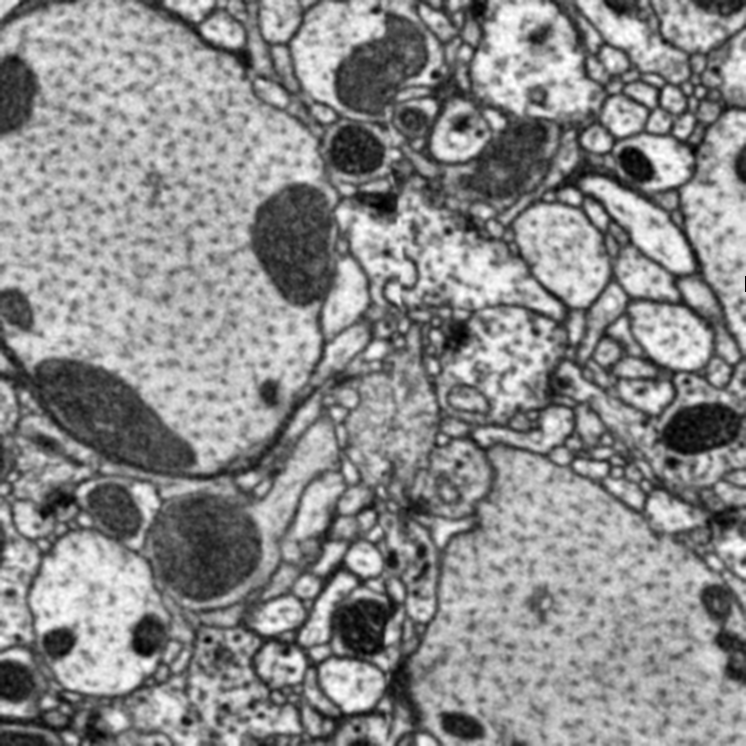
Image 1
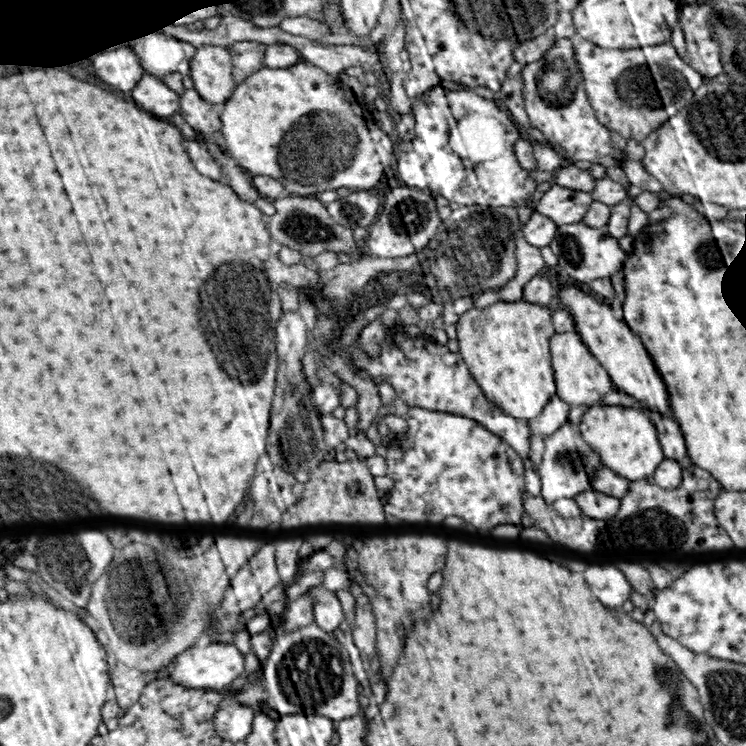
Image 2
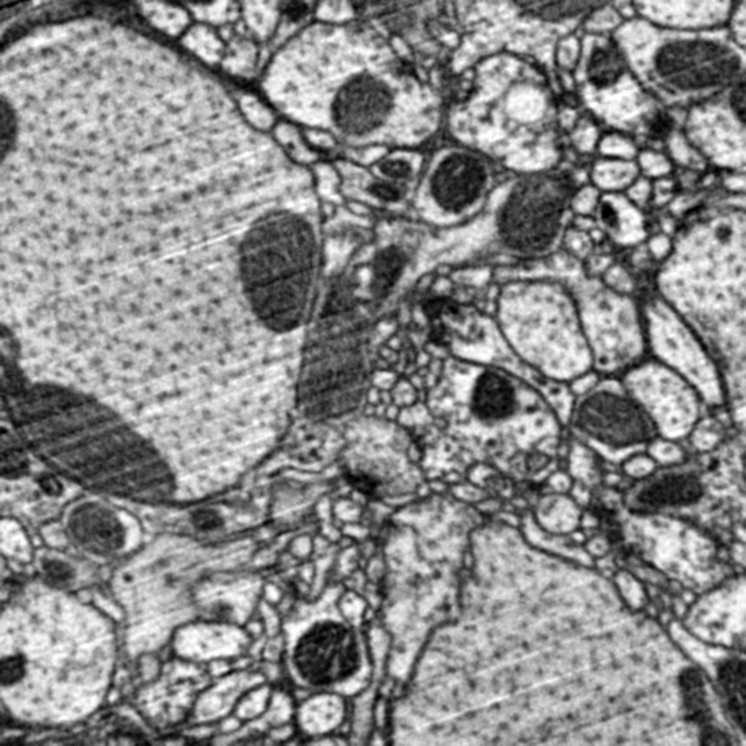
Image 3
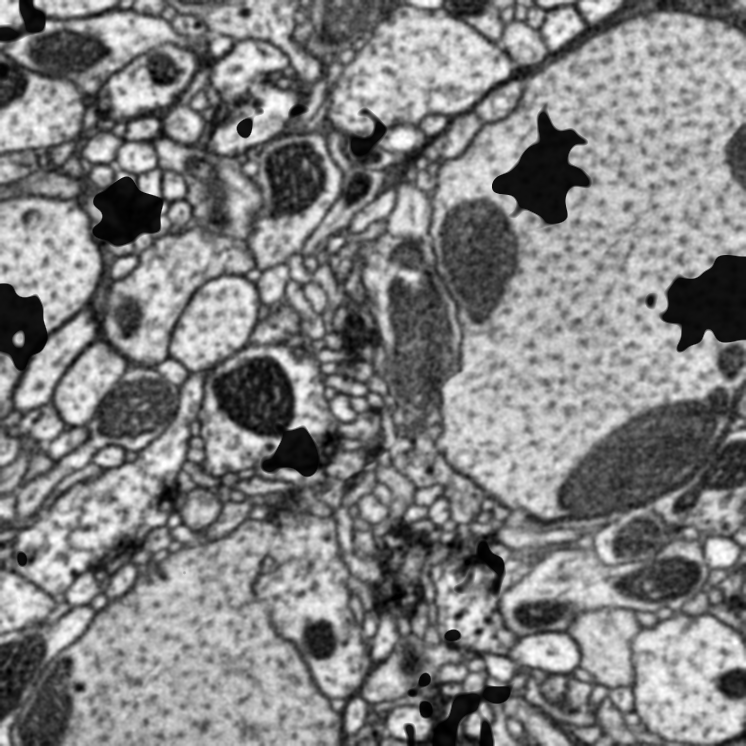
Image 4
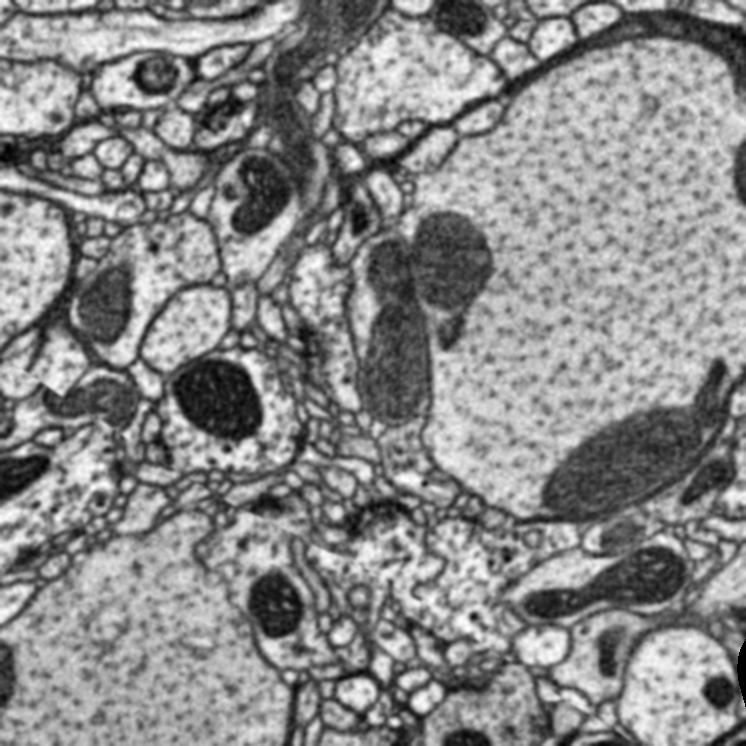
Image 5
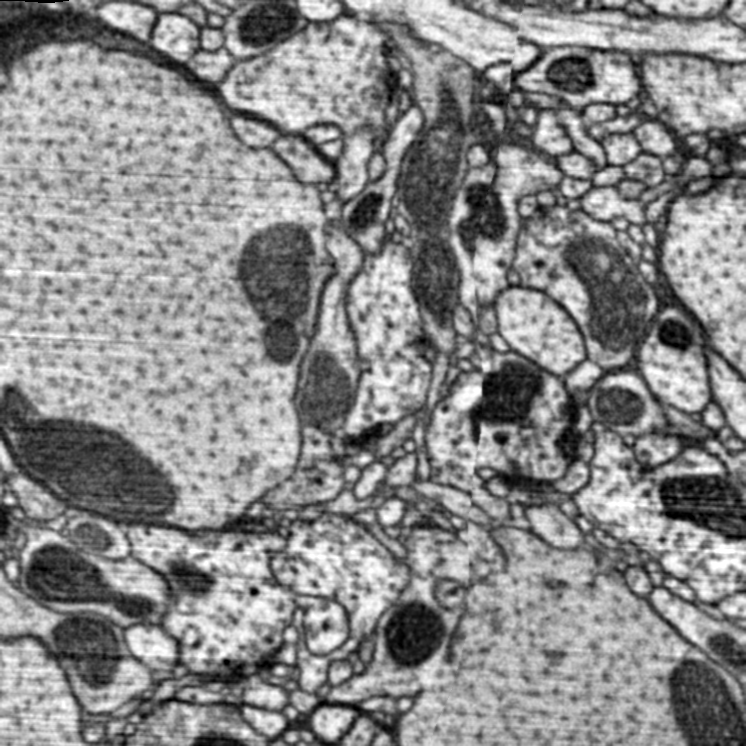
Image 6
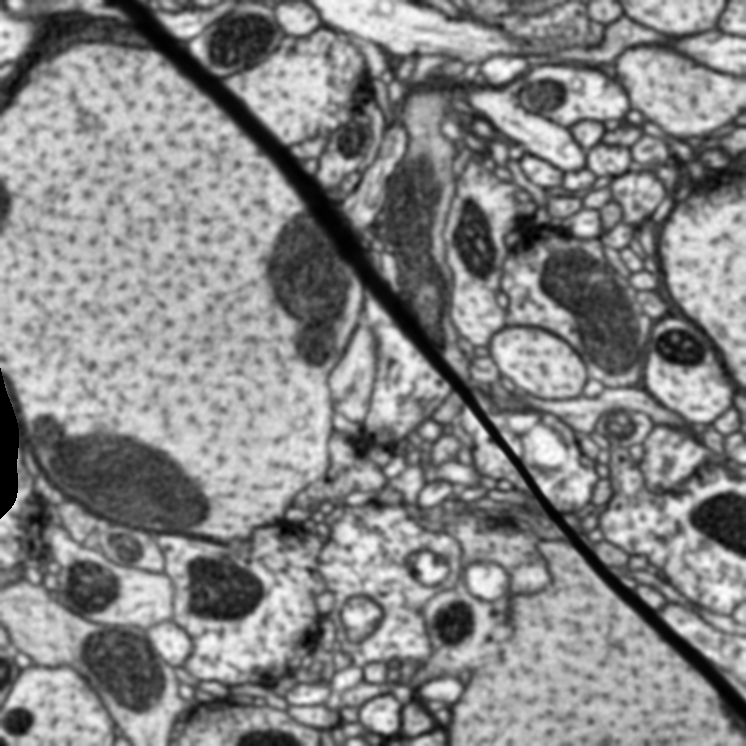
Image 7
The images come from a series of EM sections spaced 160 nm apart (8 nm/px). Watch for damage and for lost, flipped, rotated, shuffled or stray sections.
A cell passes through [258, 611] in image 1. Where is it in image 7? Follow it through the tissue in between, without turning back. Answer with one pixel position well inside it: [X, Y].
[168, 638]

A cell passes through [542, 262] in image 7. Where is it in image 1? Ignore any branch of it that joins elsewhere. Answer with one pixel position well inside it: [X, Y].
[641, 279]

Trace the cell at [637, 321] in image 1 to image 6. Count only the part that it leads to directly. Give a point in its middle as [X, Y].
[672, 361]

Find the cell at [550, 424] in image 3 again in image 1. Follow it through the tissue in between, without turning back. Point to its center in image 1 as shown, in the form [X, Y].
[506, 352]

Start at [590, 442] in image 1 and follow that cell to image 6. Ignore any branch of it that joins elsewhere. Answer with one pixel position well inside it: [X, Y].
[546, 521]

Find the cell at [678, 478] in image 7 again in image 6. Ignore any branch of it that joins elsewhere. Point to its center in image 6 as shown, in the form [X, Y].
[653, 450]

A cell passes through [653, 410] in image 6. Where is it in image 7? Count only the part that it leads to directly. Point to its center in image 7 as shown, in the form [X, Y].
[624, 430]

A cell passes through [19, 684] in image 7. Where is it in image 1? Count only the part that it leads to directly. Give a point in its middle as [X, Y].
[101, 623]

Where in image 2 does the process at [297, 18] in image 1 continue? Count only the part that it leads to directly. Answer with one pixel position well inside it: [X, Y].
[213, 74]

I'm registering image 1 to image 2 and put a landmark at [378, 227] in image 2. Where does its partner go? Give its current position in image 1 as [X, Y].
[435, 129]

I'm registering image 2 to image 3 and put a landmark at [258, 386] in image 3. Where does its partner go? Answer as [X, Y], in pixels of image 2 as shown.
[223, 443]

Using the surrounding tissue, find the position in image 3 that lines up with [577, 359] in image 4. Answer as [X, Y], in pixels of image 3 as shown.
[158, 348]

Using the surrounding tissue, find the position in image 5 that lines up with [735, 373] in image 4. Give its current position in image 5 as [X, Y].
[724, 375]

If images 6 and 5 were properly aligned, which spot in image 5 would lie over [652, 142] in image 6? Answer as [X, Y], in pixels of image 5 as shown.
[83, 141]

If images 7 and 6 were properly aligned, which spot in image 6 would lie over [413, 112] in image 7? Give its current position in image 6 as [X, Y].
[426, 100]

